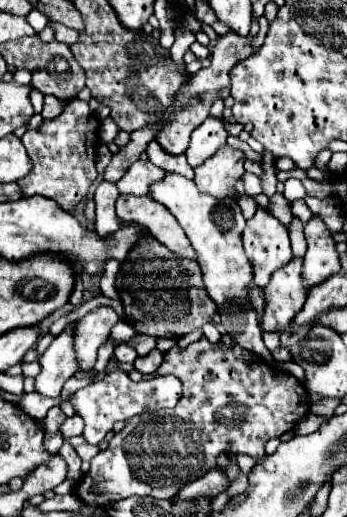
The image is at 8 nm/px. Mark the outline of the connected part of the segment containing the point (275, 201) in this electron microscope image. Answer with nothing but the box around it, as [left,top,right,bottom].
[268,192,292,226]

